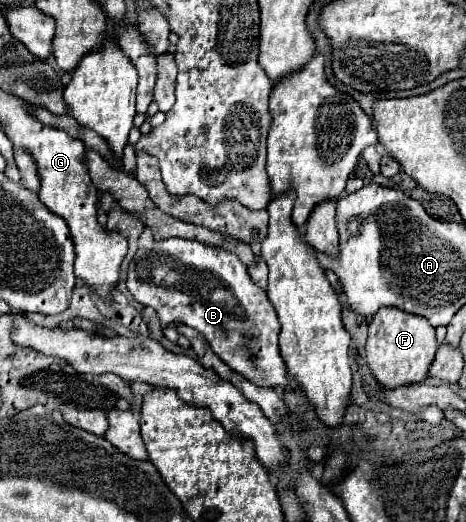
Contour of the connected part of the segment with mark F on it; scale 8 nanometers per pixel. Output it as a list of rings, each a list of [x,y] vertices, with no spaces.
[[[383,307],[369,325],[369,339],[365,349],[371,375],[379,381],[379,385],[383,385],[383,389],[413,385],[425,381],[429,367],[435,359],[435,329],[429,325],[425,317],[411,315],[395,307]]]

